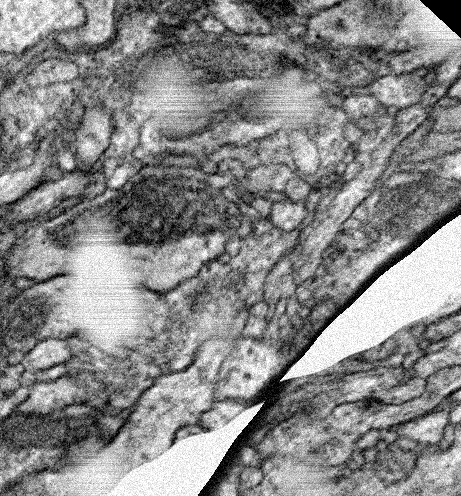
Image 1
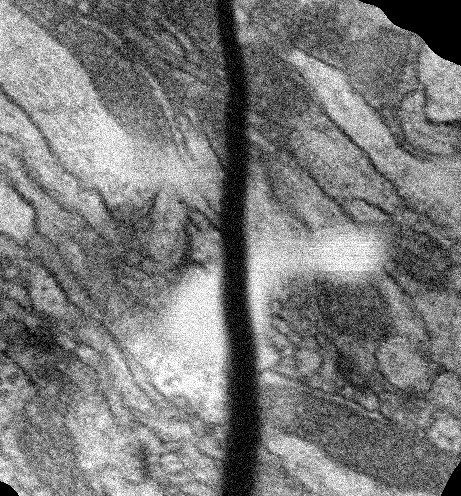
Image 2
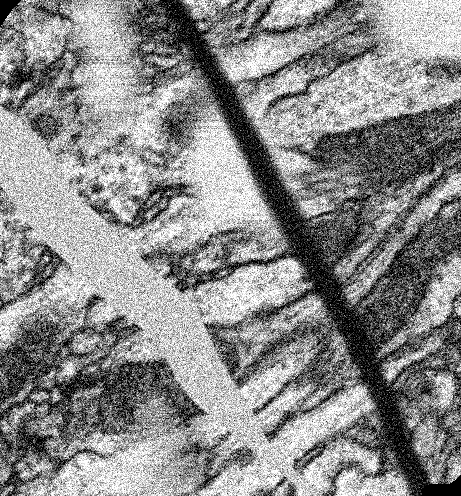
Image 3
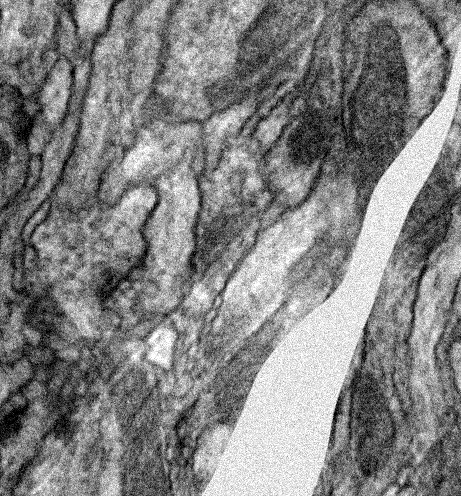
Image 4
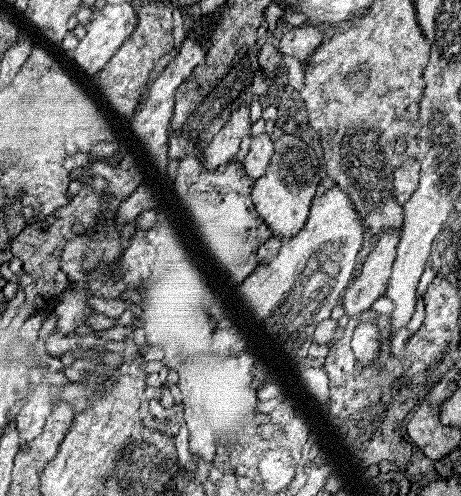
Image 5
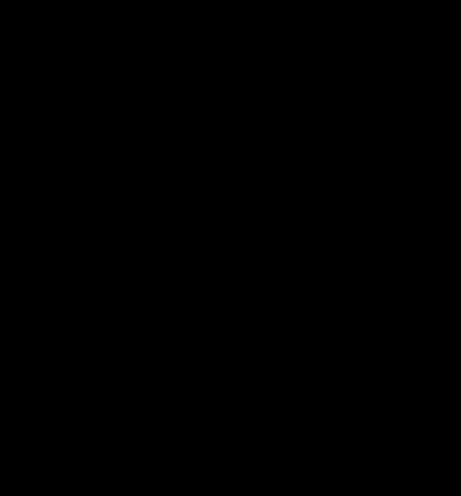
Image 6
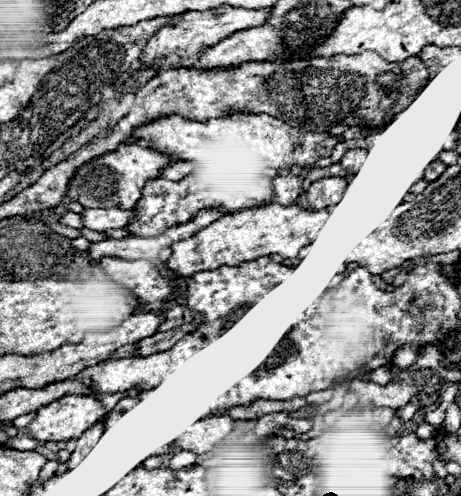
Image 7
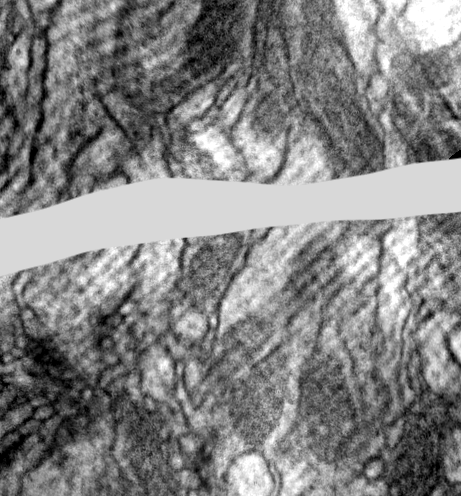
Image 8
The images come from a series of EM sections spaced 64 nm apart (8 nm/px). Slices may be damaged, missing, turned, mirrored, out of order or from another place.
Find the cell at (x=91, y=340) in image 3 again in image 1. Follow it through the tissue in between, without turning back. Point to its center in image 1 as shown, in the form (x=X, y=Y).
(x=298, y=189)

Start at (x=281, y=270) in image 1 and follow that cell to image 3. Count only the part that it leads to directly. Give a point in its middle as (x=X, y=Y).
(x=103, y=313)

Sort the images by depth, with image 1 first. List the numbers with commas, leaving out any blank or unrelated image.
1, 5, 8, 4, 2, 7, 3

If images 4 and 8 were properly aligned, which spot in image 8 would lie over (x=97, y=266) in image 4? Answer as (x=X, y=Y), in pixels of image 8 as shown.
(x=91, y=311)

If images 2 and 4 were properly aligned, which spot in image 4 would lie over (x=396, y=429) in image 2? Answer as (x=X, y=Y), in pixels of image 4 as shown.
(x=165, y=491)

